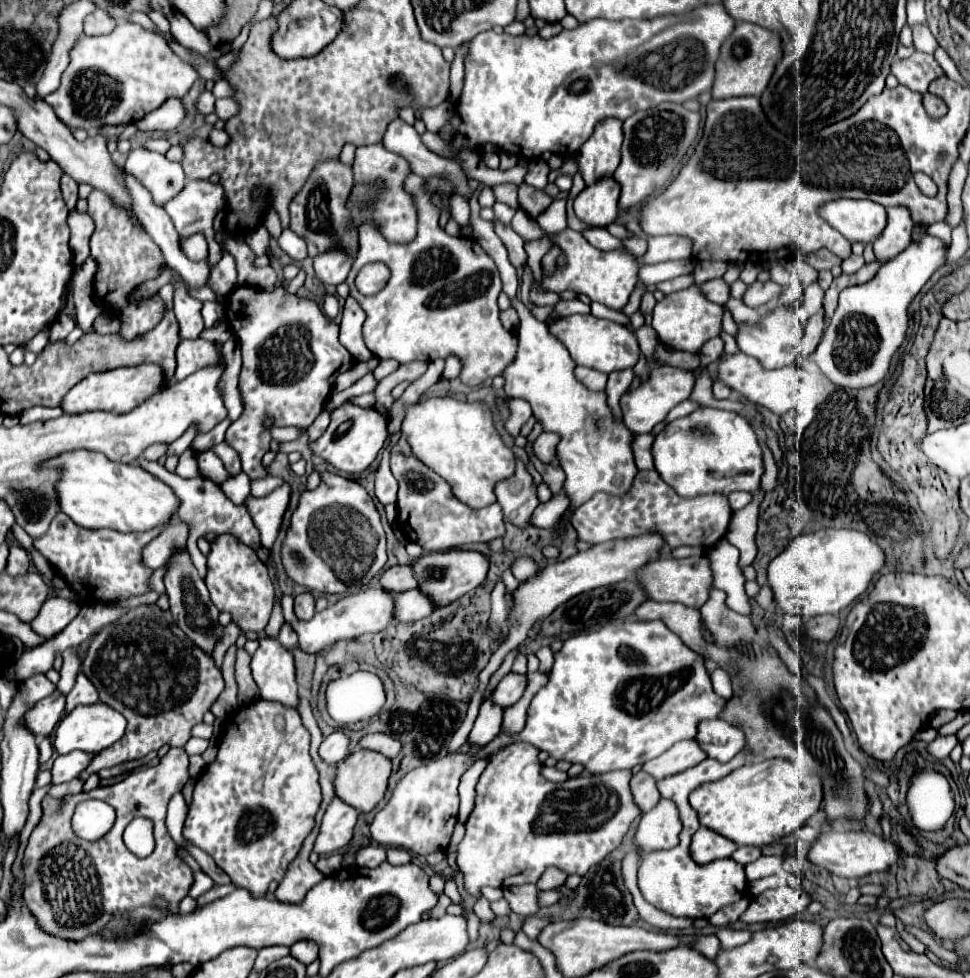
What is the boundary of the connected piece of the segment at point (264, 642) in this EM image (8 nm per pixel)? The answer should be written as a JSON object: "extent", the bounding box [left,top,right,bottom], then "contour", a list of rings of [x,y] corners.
{"extent":[252,638,298,710],"contour":[[[260,638],[260,646],[252,656],[252,676],[260,688],[260,696],[298,710],[298,684],[294,678],[292,654],[280,646],[276,638]]]}

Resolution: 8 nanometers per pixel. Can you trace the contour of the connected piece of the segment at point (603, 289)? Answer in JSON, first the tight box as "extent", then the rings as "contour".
{"extent":[544,228,638,310],"contour":[[[570,228],[550,238],[564,250],[566,266],[558,268],[552,276],[544,276],[544,288],[558,294],[564,290],[584,292],[592,302],[600,302],[612,310],[622,310],[628,304],[628,298],[638,284],[638,262],[630,252],[602,252]]]}

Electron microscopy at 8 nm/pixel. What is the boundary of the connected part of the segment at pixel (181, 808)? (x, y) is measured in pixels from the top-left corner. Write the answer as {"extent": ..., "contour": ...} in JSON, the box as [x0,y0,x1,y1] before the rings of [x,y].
{"extent":[166,792,188,846],"contour":[[[178,792],[172,800],[169,801],[166,815],[166,826],[172,840],[178,846],[186,844],[186,838],[182,834],[184,822],[188,813],[188,806],[184,800],[184,794]]]}

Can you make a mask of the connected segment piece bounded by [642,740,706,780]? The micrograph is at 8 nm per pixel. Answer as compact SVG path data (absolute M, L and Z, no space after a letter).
M682 740L674 744L670 750L666 750L664 754L660 754L658 758L648 760L642 768L656 780L662 780L666 776L672 776L672 772L682 772L702 762L702 758L706 758L706 754L698 748L694 740Z

